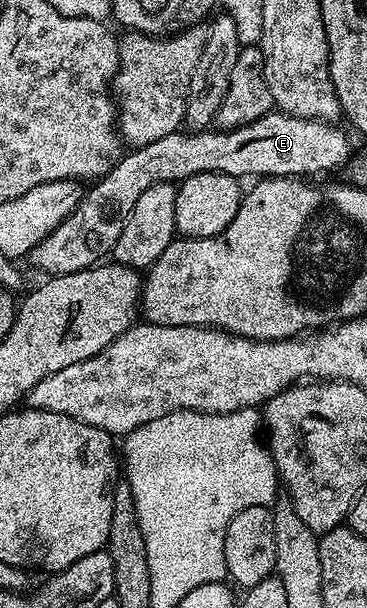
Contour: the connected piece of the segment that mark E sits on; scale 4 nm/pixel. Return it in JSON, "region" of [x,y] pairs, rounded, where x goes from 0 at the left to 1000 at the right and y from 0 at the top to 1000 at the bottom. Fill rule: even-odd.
{"region":[[[747,183],[649,212],[572,209],[556,215],[485,215],[422,229],[422,235],[354,243],[292,288],[262,293],[229,313],[204,347],[82,413],[76,434],[123,449],[112,452],[158,456],[283,431],[305,418],[313,400],[324,400],[357,340],[422,301],[490,301],[545,285],[616,285],[649,294],[831,294],[853,288],[842,285],[891,285],[929,270],[932,276],[954,263],[956,250],[951,225],[924,206]]]}

